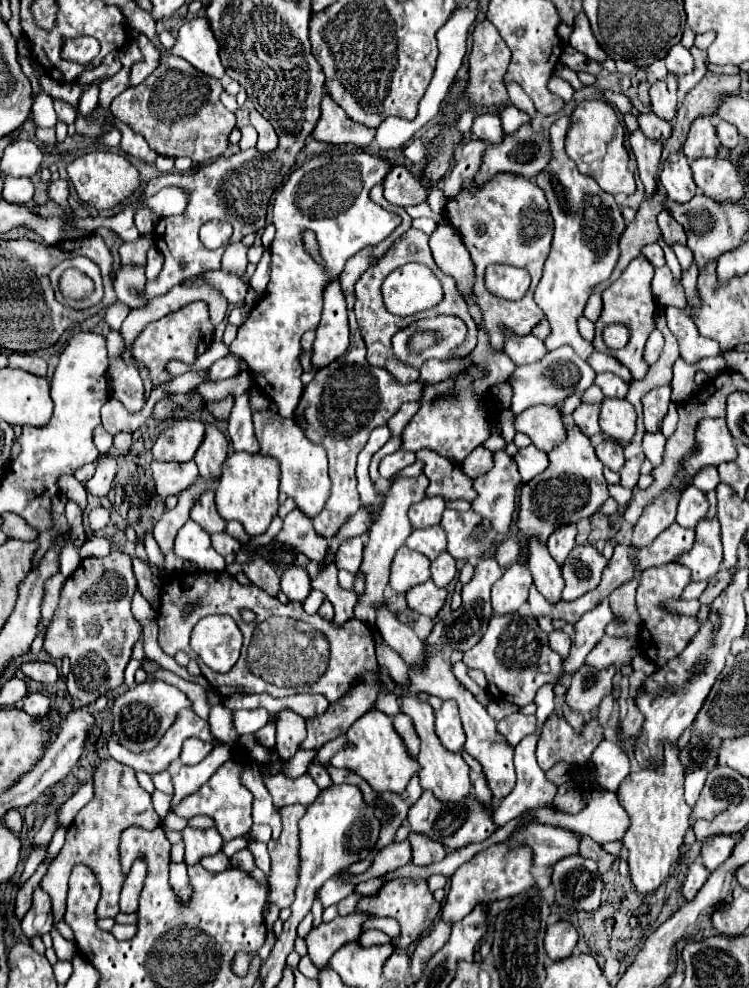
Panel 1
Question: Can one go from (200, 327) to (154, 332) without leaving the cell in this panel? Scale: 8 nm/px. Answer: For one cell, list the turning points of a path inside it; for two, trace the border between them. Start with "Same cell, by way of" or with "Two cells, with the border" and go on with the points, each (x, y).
Same cell, by way of (173, 344)

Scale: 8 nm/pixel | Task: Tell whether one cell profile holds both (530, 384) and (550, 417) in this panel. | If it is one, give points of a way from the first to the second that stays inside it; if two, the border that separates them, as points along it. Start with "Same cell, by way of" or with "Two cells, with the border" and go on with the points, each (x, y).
Two cells, with the border (516, 416), (518, 414), (521, 414), (524, 410), (526, 410), (526, 408), (531, 408), (532, 406), (544, 405), (545, 407), (559, 407)

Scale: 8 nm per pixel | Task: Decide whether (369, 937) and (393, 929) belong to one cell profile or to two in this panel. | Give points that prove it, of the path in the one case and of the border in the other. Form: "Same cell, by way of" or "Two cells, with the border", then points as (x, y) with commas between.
Two cells, with the border (363, 931), (366, 932), (366, 930), (371, 929), (382, 930), (391, 939)

